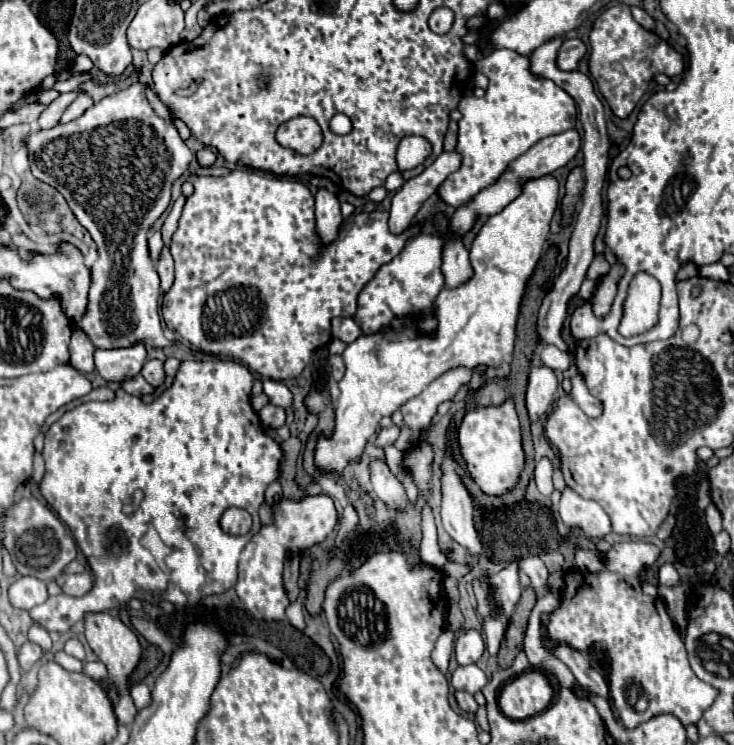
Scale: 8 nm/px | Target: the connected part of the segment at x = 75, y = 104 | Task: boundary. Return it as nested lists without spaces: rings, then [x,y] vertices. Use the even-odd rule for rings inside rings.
[[[78,95],[78,97],[66,107],[64,115],[60,117],[60,123],[68,123],[68,121],[72,121],[72,119],[78,119],[92,103],[94,103],[94,101],[92,101],[88,95]]]

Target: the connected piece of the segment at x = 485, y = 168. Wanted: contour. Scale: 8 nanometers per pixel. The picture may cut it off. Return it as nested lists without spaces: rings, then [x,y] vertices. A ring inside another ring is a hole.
[[[498,49],[478,59],[474,67],[490,79],[490,87],[480,99],[464,95],[459,102],[462,119],[458,121],[456,151],[462,157],[462,165],[438,189],[438,197],[450,207],[460,207],[480,189],[492,185],[514,159],[540,139],[564,133],[576,125],[574,99],[550,79],[532,75],[528,57],[510,49]]]

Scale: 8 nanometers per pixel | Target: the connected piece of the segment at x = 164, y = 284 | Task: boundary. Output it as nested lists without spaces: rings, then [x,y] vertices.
[[[168,249],[162,251],[162,257],[156,265],[156,271],[158,271],[158,277],[160,277],[160,289],[166,293],[174,283],[174,263],[172,263],[172,255],[170,255]]]

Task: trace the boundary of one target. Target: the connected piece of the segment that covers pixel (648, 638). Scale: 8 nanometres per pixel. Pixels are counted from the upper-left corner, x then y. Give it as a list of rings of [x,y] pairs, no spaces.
[[[620,541],[604,555],[598,573],[564,573],[562,601],[546,623],[546,637],[552,645],[566,643],[576,651],[586,653],[592,645],[602,643],[600,649],[608,657],[612,707],[626,729],[634,729],[660,713],[676,715],[684,725],[696,725],[718,695],[710,683],[704,683],[694,675],[684,643],[674,629],[664,603],[660,605],[650,595],[642,593],[640,573],[646,565],[656,563],[658,555],[660,549],[652,543]]]

